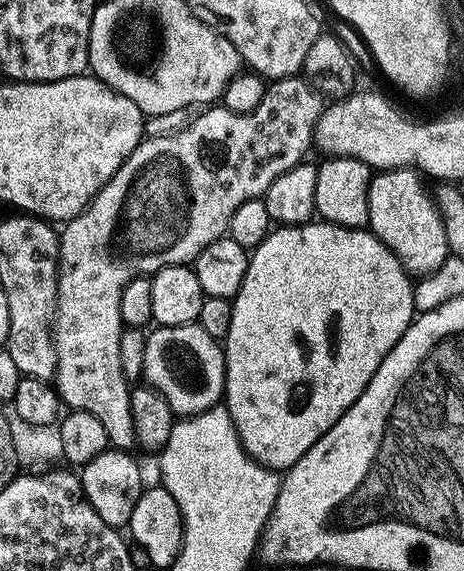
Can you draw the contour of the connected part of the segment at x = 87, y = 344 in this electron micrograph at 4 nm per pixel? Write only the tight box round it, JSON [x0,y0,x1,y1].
[54,75,323,451]

